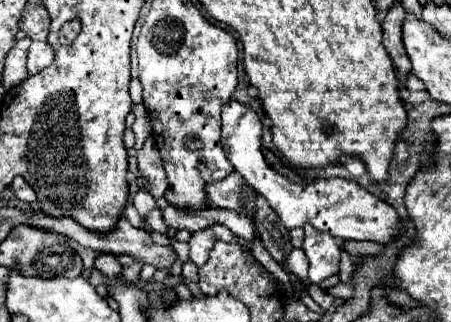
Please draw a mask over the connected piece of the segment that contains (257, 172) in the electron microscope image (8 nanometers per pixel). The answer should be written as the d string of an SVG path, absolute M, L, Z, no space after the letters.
M230 100L222 106L222 146L228 160L234 164L236 172L258 192L262 194L270 208L278 214L284 228L314 226L320 232L332 234L342 240L374 240L380 244L390 242L398 234L398 214L396 210L364 190L358 182L346 178L318 180L314 184L294 184L288 178L274 172L262 156L262 124L254 110L248 106Z

